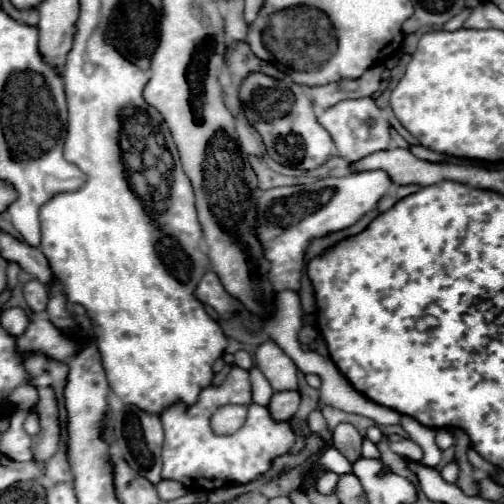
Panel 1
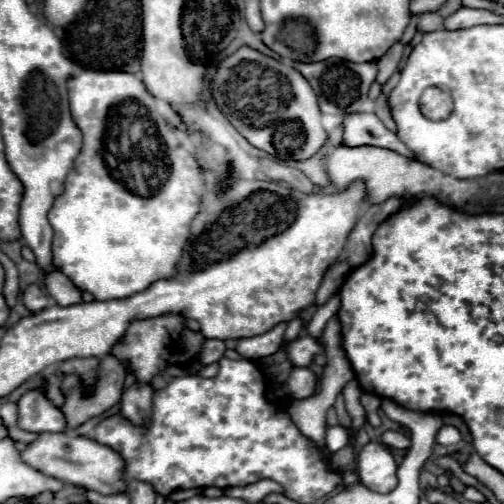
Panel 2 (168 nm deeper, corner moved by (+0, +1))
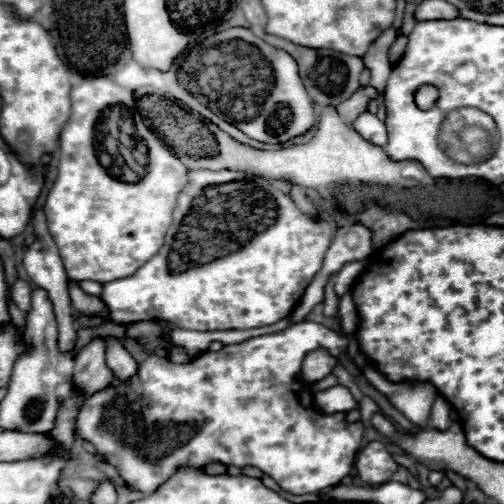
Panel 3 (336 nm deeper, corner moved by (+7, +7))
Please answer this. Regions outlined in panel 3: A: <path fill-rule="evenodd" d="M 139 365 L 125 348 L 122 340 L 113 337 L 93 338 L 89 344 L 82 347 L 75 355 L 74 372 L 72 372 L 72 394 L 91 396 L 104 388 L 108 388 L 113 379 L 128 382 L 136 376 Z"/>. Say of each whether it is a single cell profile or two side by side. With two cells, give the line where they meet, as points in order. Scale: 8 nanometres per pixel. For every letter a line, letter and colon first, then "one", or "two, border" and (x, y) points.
A: two, border (105, 339), (105, 362), (115, 378)

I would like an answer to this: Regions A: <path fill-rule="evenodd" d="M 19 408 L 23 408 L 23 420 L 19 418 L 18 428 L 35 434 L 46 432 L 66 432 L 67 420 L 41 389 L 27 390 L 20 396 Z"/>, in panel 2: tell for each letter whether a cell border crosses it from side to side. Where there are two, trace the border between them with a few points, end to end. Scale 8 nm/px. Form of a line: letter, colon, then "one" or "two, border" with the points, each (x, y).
A: one

